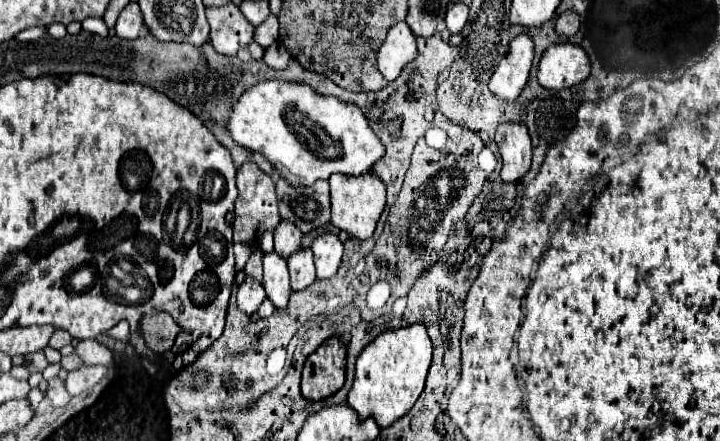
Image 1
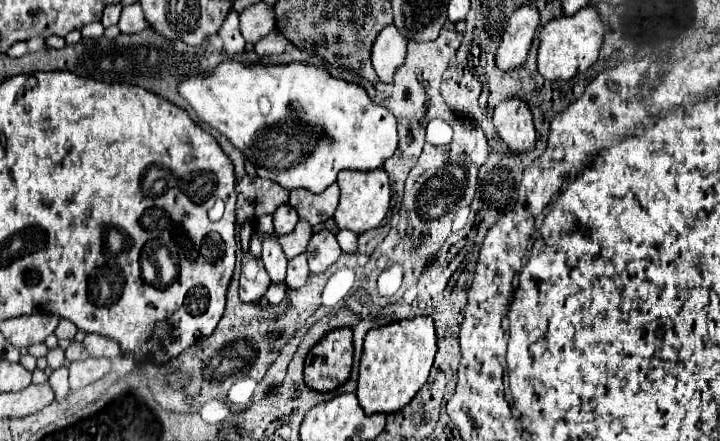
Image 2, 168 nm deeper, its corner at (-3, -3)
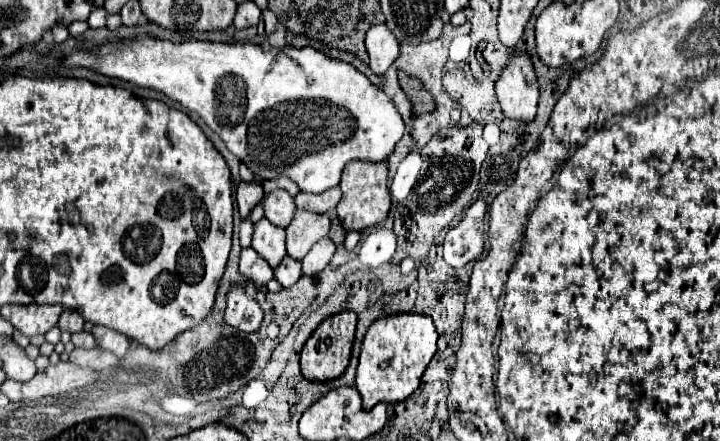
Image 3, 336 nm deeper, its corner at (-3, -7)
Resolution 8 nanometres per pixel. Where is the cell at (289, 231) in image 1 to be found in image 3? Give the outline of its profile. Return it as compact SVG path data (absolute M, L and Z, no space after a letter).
M275 190L263 196L261 200L265 216L271 220L271 224L279 226L279 228L287 228L287 224L291 222L291 216L295 212L295 202L293 198L283 192L283 190Z

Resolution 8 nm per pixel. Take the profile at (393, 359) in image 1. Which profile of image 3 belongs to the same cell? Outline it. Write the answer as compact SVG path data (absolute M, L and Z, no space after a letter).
M395 314L375 320L363 338L355 378L363 408L371 410L379 402L397 404L411 396L419 386L427 364L437 352L437 338L435 324L425 314Z

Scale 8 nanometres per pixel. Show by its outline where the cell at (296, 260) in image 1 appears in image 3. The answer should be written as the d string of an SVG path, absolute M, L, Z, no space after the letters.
M285 256L281 262L279 262L279 268L275 268L275 280L283 286L283 288L289 288L293 286L299 276L301 276L301 262L299 260L293 260L291 256Z

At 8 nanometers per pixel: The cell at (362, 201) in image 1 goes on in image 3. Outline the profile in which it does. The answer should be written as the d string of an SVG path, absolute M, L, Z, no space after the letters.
M351 162L341 174L343 198L337 204L337 218L345 230L365 230L387 218L391 208L391 194L387 188L387 162Z

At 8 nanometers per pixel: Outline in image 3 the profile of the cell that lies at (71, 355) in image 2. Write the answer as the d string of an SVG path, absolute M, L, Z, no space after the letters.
M85 330L75 332L71 340L73 340L73 344L75 344L77 348L95 348L95 346L97 346L97 344L95 344L95 338L91 336L91 332L85 332Z

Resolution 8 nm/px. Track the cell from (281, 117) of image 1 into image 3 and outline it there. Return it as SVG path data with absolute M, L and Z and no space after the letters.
M151 34L105 42L93 52L73 52L63 58L63 66L83 66L105 76L121 78L131 84L163 92L181 106L197 112L203 122L221 136L227 148L259 180L271 180L279 174L289 176L303 192L319 194L339 184L341 172L349 160L387 160L403 136L403 118L393 100L377 88L355 66L329 58L313 46L283 46L263 50L259 44L185 40L159 40Z

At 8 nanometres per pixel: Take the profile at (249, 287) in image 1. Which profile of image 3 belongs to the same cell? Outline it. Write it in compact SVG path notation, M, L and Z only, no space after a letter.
M245 248L241 250L241 262L239 262L241 274L247 280L253 280L257 288L265 286L271 278L273 278L273 268L267 264L267 260L263 260L253 248Z

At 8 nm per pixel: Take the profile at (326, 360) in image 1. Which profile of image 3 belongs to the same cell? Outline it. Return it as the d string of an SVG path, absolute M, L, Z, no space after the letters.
M351 310L333 314L331 318L323 320L301 350L301 374L307 380L315 380L315 382L325 382L325 380L333 380L335 376L341 376L349 364L355 326L357 326L357 314Z

